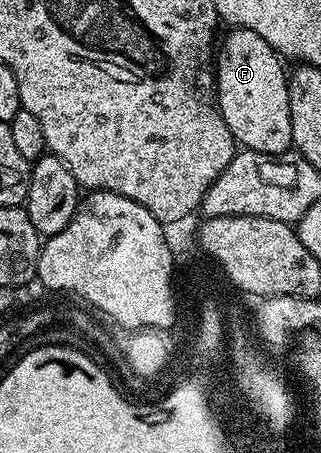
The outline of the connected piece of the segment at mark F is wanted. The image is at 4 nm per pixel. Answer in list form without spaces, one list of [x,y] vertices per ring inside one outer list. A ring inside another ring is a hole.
[[[254,30],[228,31],[225,43],[220,43],[215,58],[215,97],[227,128],[233,133],[234,143],[247,150],[258,150],[264,154],[283,154],[293,145],[291,136],[291,104],[289,103],[289,79],[284,70],[282,59],[276,50],[263,40]]]

